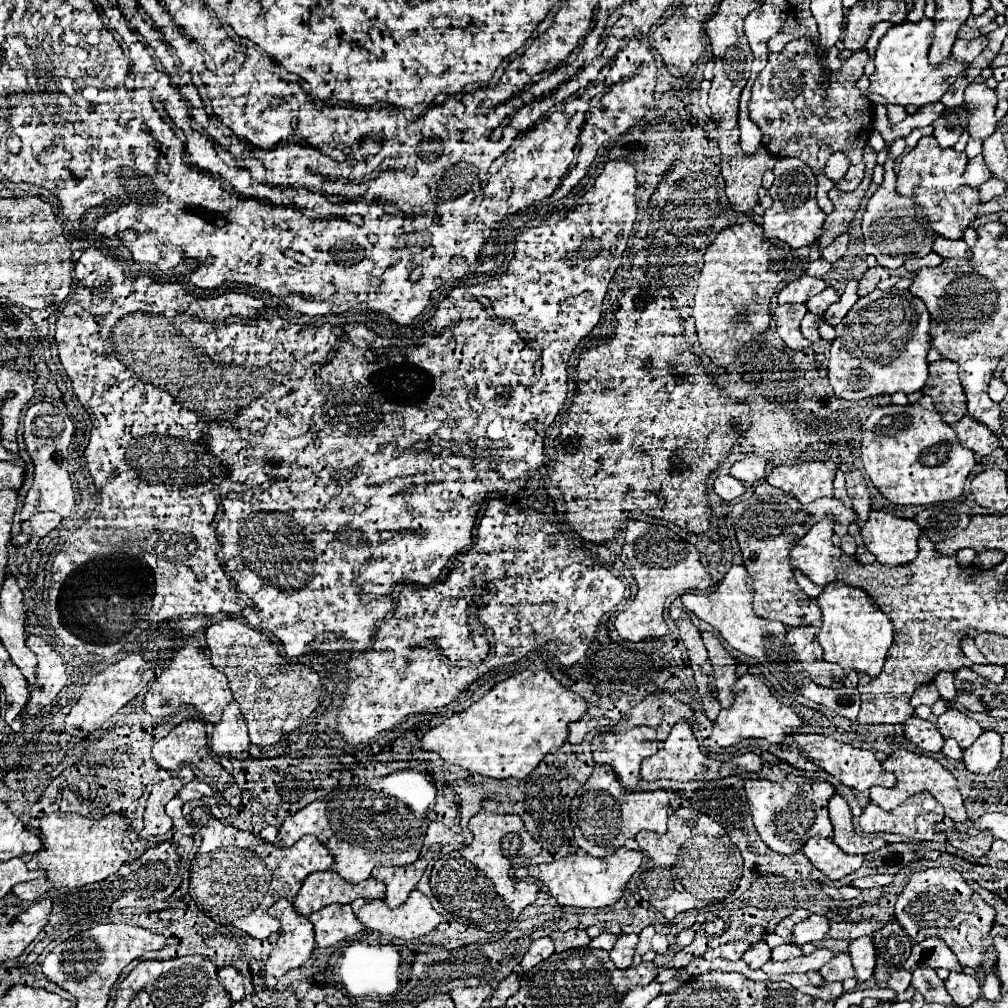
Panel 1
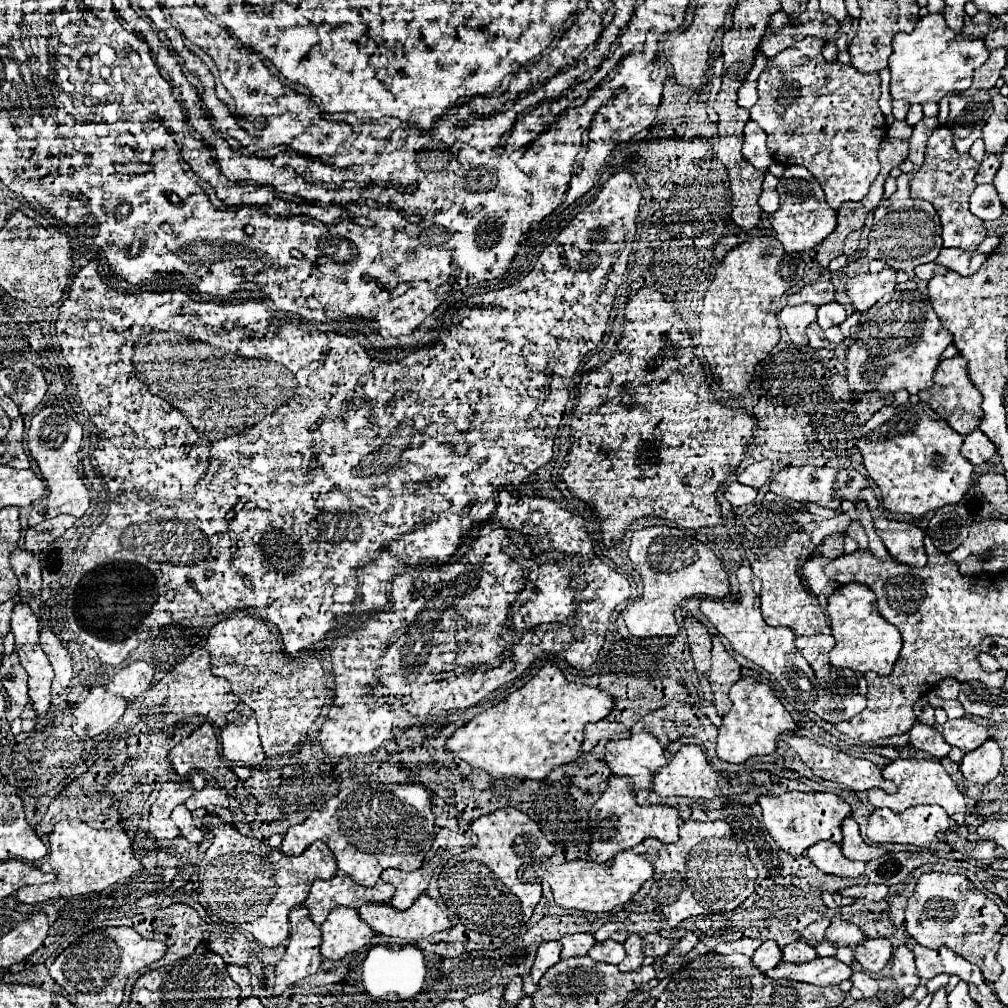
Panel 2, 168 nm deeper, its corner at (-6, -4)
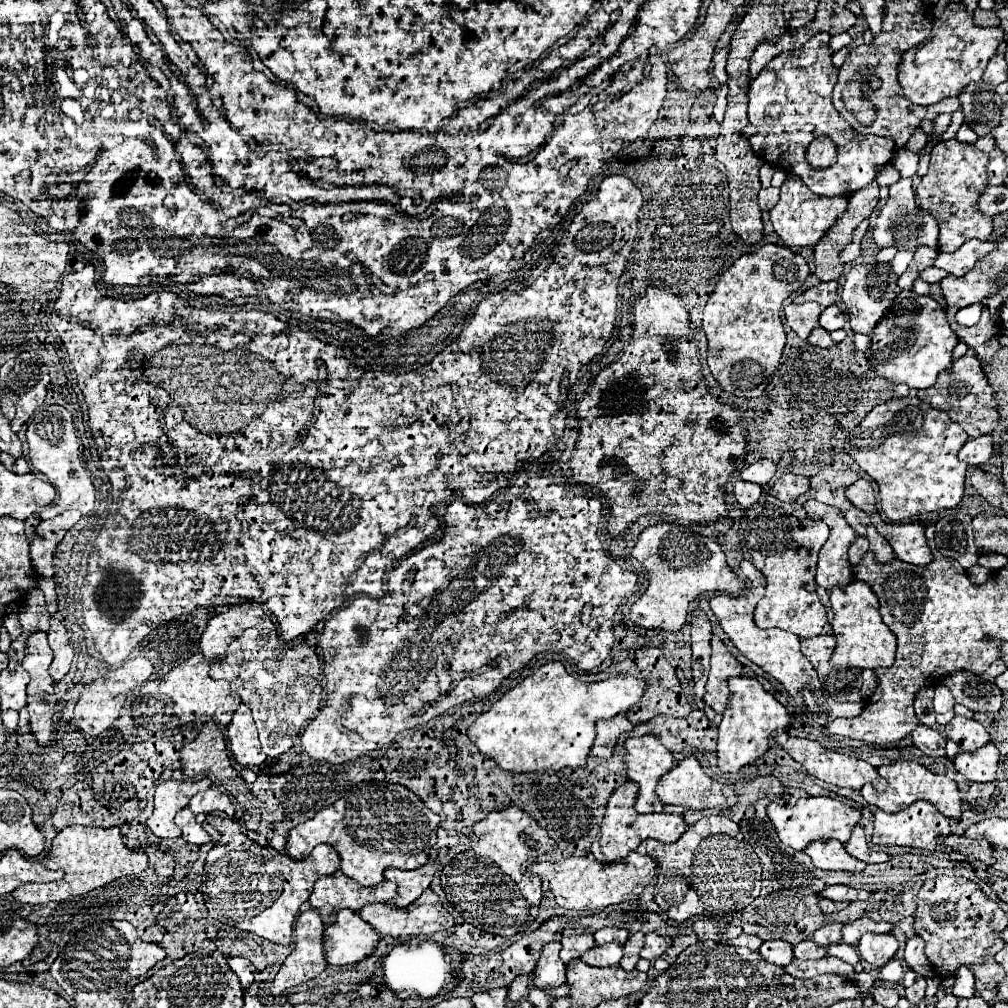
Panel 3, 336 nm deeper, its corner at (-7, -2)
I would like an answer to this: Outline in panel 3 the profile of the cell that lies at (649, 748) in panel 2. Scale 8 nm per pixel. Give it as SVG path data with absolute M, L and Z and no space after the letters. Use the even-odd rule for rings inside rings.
M644 734L624 742L624 764L628 778L638 782L640 796L654 796L658 780L674 766L674 758L654 734Z

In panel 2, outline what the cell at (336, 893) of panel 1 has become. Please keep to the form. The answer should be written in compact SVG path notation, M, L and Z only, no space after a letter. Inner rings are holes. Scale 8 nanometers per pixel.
M335 876L331 880L315 880L305 906L311 912L311 920L315 924L323 924L335 906L361 908L369 902L391 904L393 894L395 888L387 882L377 882L373 888L365 888L355 884L349 876Z

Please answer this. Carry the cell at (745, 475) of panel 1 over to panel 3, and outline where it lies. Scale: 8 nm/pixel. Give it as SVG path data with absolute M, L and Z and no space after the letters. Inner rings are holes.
M758 460L746 470L742 470L740 478L746 482L756 482L760 486L766 486L774 474L776 474L776 464L772 460Z

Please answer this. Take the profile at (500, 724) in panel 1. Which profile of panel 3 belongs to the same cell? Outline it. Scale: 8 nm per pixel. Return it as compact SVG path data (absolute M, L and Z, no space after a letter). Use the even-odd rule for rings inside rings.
M546 662L532 676L524 678L516 688L506 692L488 712L480 714L474 720L474 724L468 728L468 738L484 758L494 760L502 770L558 772L562 768L580 768L586 764L588 752L596 738L596 730L594 730L596 720L612 718L620 712L624 714L628 708L632 708L640 700L644 690L646 690L646 682L634 676L616 676L616 678L588 684L570 676L560 662Z

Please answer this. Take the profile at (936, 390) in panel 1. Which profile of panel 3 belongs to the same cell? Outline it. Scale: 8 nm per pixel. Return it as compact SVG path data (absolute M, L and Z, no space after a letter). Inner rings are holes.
M964 354L962 358L954 360L952 368L940 372L938 380L934 386L926 390L918 390L918 398L922 402L928 402L930 406L938 410L946 410L954 422L960 424L960 428L970 436L982 436L990 434L996 428L998 422L998 412L996 412L996 400L994 400L994 390L988 384L986 374L982 372L982 366L974 354Z

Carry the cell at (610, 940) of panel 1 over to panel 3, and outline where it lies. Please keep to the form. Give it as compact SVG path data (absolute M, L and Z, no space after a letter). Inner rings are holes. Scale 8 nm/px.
M606 944L606 946L594 946L580 958L590 966L614 966L622 960L622 946L620 944Z

